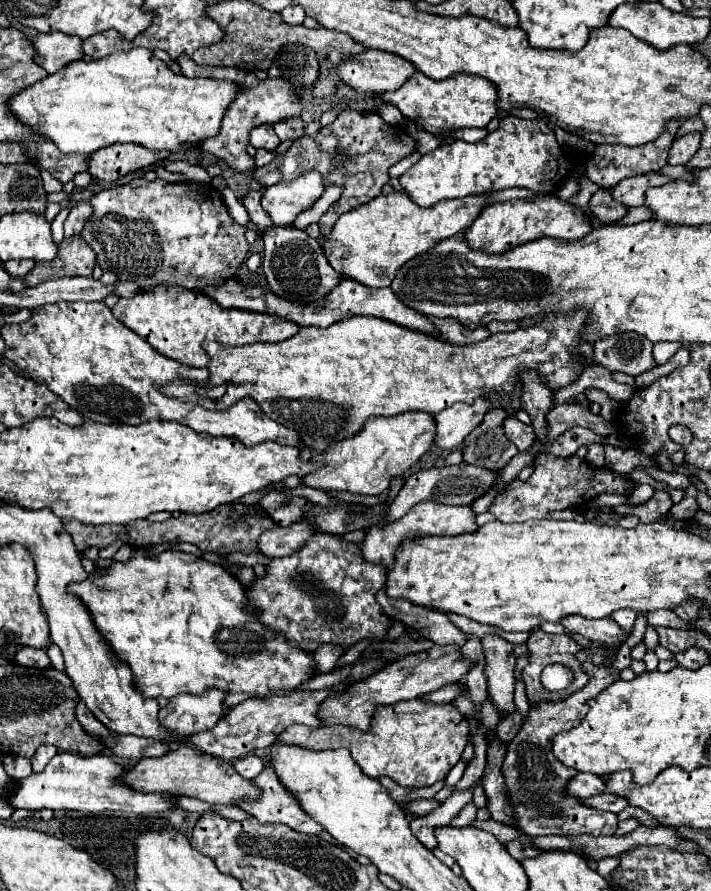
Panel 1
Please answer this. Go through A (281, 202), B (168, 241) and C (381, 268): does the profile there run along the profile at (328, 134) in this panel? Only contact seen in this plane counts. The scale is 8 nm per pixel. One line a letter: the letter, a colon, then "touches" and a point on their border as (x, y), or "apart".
A: touches (297, 177)
B: apart
C: touches (350, 210)

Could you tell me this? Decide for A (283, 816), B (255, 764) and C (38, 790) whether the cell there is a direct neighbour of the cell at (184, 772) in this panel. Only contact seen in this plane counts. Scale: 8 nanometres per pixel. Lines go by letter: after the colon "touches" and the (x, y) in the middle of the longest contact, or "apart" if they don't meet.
A: touches (257, 798)
B: touches (238, 772)
C: touches (143, 790)

